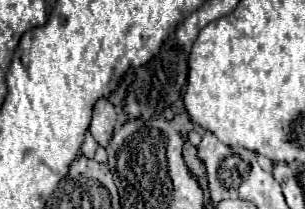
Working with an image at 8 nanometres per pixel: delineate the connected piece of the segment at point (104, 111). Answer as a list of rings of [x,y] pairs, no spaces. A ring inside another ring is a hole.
[[[99,98],[93,106],[93,120],[91,120],[91,134],[97,140],[99,146],[107,146],[113,134],[117,122],[117,112],[113,108],[113,104],[107,98]]]

